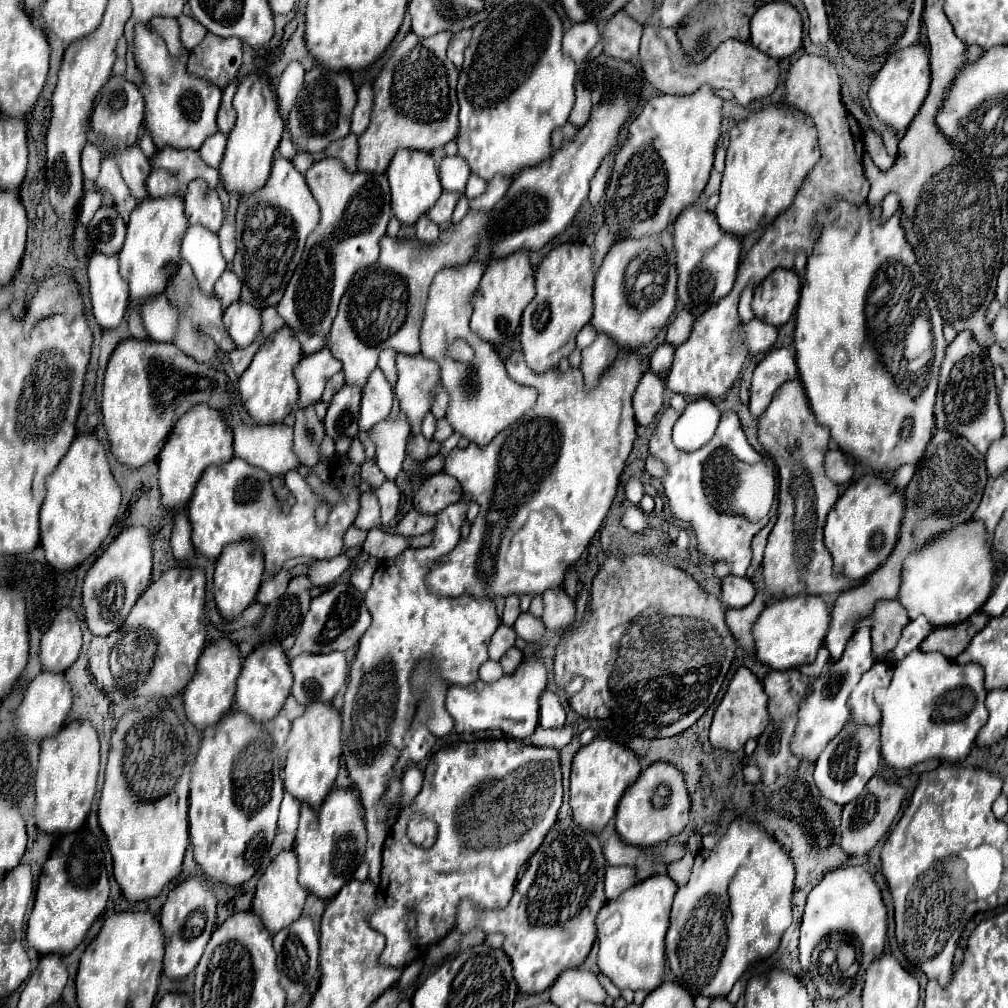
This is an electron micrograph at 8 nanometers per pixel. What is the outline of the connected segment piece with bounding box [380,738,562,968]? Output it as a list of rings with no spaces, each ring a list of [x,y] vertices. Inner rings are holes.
[[[478,740],[478,742],[456,742],[448,748],[442,748],[438,750],[430,762],[428,762],[428,768],[426,768],[426,776],[424,776],[424,786],[422,790],[418,792],[418,796],[398,814],[398,820],[396,824],[390,828],[390,834],[384,842],[384,868],[382,868],[382,876],[388,876],[388,882],[390,886],[386,888],[386,902],[388,904],[398,904],[396,908],[408,908],[412,910],[412,916],[416,920],[416,926],[412,926],[412,936],[410,938],[398,938],[398,942],[390,942],[390,938],[386,938],[386,948],[384,952],[380,954],[380,964],[386,964],[386,966],[394,966],[394,968],[404,968],[408,966],[412,960],[420,958],[426,954],[428,946],[440,942],[442,938],[448,936],[448,932],[454,928],[456,924],[456,910],[458,910],[458,904],[462,900],[470,900],[478,910],[496,910],[496,908],[504,908],[510,898],[512,898],[512,892],[514,892],[514,886],[516,886],[516,880],[518,880],[518,872],[520,868],[532,858],[532,854],[540,848],[542,840],[546,838],[546,834],[550,832],[550,828],[554,826],[556,822],[556,816],[558,816],[558,810],[562,806],[562,772],[560,772],[560,756],[558,756],[558,750],[556,748],[542,748],[542,746],[530,746],[530,744],[524,744],[524,742],[518,742],[518,740]],[[412,814],[424,814],[424,816],[430,816],[436,824],[438,824],[438,840],[432,848],[422,848],[422,846],[416,846],[408,840],[406,836],[406,824],[408,820],[412,818]]]

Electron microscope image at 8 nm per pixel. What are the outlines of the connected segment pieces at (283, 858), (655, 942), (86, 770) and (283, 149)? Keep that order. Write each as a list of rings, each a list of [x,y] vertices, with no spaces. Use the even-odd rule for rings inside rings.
[[[282,852],[262,874],[258,886],[256,886],[256,896],[252,902],[252,910],[258,912],[258,916],[262,918],[262,922],[266,924],[266,928],[276,934],[282,928],[290,926],[294,920],[298,920],[298,916],[302,914],[304,902],[306,902],[308,892],[298,884],[298,860],[296,854],[290,852]]]
[[[650,876],[634,888],[622,892],[618,900],[606,902],[596,916],[598,928],[598,966],[618,988],[652,992],[664,976],[664,938],[670,924],[672,898],[678,886],[668,876]]]
[[[76,720],[58,732],[58,736],[50,736],[42,740],[40,746],[40,762],[36,772],[36,826],[44,834],[70,834],[76,832],[88,818],[94,794],[96,794],[96,782],[98,782],[98,770],[100,770],[100,742],[94,726],[88,720]]]
[[[286,135],[282,137],[277,150],[282,156],[290,161],[292,161],[292,158],[294,158],[297,153],[297,150],[295,149],[293,143]]]

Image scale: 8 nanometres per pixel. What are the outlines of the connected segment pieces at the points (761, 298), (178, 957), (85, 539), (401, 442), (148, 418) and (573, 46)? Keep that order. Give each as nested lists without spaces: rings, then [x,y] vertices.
[[[776,268],[756,286],[752,308],[756,312],[756,318],[774,326],[782,326],[794,314],[798,296],[800,296],[798,274],[794,270]]]
[[[190,876],[178,888],[168,894],[168,902],[162,906],[160,924],[166,940],[166,956],[164,956],[164,974],[170,980],[182,980],[198,966],[202,952],[214,932],[216,926],[216,896],[214,892],[198,880],[198,876]]]
[[[78,434],[74,438],[70,450],[66,452],[66,456],[58,462],[54,472],[46,478],[46,496],[44,496],[44,504],[40,510],[40,544],[46,552],[48,564],[54,570],[64,572],[64,570],[76,568],[88,556],[92,556],[100,548],[102,540],[108,536],[108,532],[116,520],[120,502],[122,502],[122,492],[110,472],[110,464],[108,464],[104,446],[98,442],[98,438],[94,434]]]
[[[400,414],[394,420],[382,420],[372,428],[372,442],[376,444],[376,462],[386,480],[394,480],[402,470],[406,458],[406,440],[410,436],[410,424]]]
[[[122,340],[108,360],[104,374],[102,416],[114,458],[126,466],[140,468],[152,462],[176,420],[196,404],[210,404],[216,410],[234,404],[228,392],[226,374],[182,354],[174,344],[154,340]]]
[[[590,20],[588,22],[580,22],[580,24],[574,24],[564,34],[562,52],[566,52],[566,56],[570,56],[576,64],[580,64],[580,62],[584,62],[584,58],[596,46],[598,40],[600,40],[598,26],[594,22],[590,22]]]

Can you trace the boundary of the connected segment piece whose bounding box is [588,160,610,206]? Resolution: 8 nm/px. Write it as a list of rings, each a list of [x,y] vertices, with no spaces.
[[[604,160],[604,162],[600,164],[594,180],[590,182],[590,196],[588,196],[588,200],[590,200],[592,206],[596,206],[596,204],[604,198],[608,178],[610,178],[610,164],[608,164],[608,160]]]

